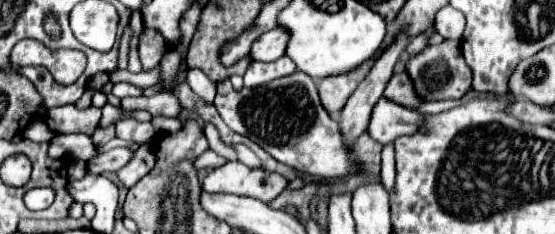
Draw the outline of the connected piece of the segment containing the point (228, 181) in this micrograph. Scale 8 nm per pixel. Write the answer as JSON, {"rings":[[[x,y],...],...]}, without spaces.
{"rings":[[[227,161],[225,165],[213,169],[205,181],[203,189],[209,193],[231,193],[249,195],[263,203],[273,201],[281,191],[285,191],[289,181],[267,169],[251,169],[241,161]]]}

